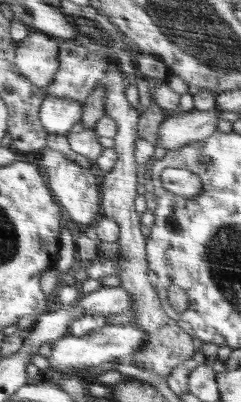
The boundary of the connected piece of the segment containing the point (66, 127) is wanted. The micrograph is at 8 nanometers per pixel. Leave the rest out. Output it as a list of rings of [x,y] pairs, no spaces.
[[[46,96],[39,109],[39,121],[50,135],[67,136],[71,128],[82,120],[83,104],[69,98]]]

